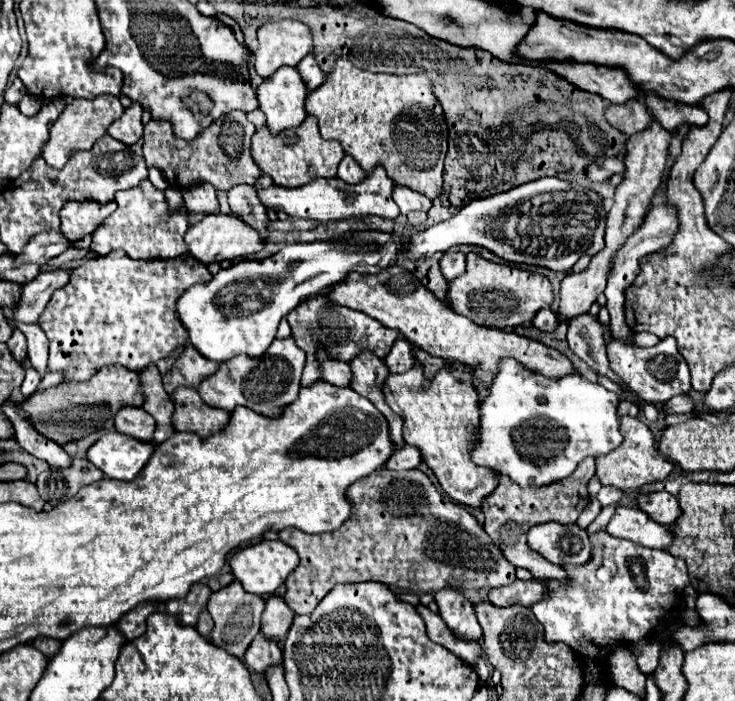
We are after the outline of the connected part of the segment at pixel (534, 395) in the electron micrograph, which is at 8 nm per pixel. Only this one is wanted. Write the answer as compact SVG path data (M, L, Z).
M513 358L499 360L499 370L493 374L487 396L479 400L479 426L477 436L471 444L471 458L475 464L491 468L499 474L509 476L521 488L541 488L567 478L577 464L587 456L609 454L621 444L619 420L617 420L619 398L615 392L589 382L579 374L567 374L551 380L539 372L533 372Z

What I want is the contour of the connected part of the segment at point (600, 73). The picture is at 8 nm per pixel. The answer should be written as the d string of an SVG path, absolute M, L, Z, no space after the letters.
M545 62L543 66L565 76L577 88L601 94L613 104L623 104L631 98L639 98L639 90L623 70L577 62Z

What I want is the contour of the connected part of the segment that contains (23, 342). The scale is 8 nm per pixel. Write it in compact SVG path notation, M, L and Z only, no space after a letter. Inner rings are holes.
M13 328L13 334L11 334L11 338L7 340L7 346L9 346L9 350L13 352L13 356L15 356L17 362L21 362L21 360L27 356L27 338L25 338L25 334L23 334L21 330Z

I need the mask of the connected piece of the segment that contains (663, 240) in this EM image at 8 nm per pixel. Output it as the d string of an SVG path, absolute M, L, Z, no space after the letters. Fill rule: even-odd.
M665 204L657 206L657 208L651 208L649 210L649 216L645 218L645 222L641 224L641 228L627 240L627 244L623 244L623 248L615 254L615 264L613 264L613 272L609 276L609 282L607 282L607 288L605 288L605 298L607 298L607 310L609 310L609 316L611 316L611 336L625 342L625 344L635 344L639 348L649 348L649 346L655 346L659 342L659 338L655 338L653 334L649 332L631 332L629 326L625 324L625 316L623 316L623 302L625 302L625 296L623 296L623 290L635 280L635 276L639 274L639 264L645 256L649 256L651 252L657 252L659 248L665 248L669 242L671 242L671 236L675 236L677 232L677 220L675 220L675 212L671 212L671 208L667 208Z

